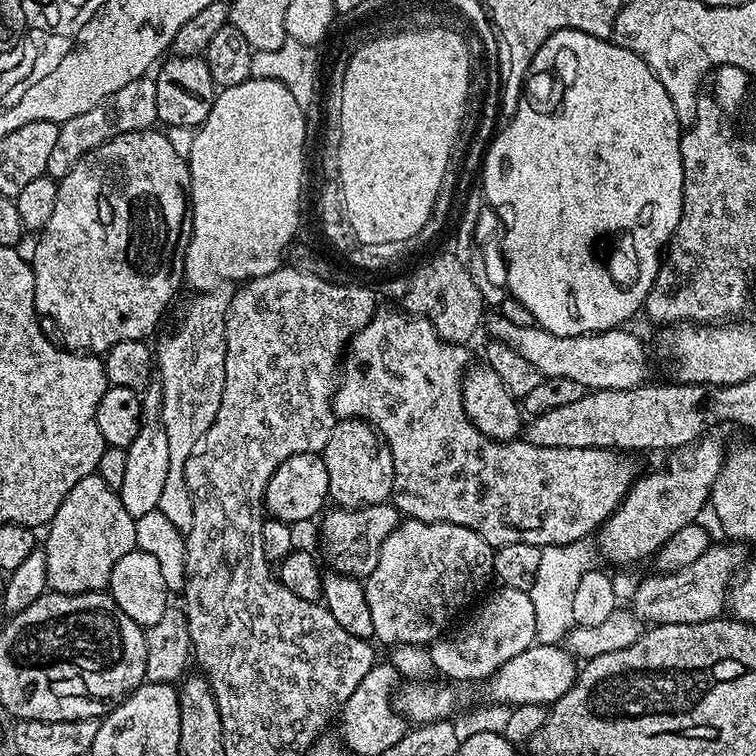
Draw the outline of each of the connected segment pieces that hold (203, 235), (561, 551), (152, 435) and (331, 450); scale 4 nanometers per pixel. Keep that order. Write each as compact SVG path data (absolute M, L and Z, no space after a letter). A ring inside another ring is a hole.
M251 79L246 82L242 82L238 86L230 86L229 88L223 89L217 95L216 100L212 103L212 109L210 114L204 119L204 123L200 125L199 128L195 129L194 135L192 137L192 146L190 148L190 154L186 157L188 162L188 173L190 174L190 182L192 183L190 189L190 235L186 240L186 247L183 249L184 254L184 280L190 282L193 280L197 284L197 289L200 290L211 290L217 287L218 282L228 282L224 280L236 280L235 282L247 282L255 278L256 276L265 276L270 274L273 270L281 267L282 261L285 259L286 253L290 245L297 239L296 227L300 224L300 190L306 186L306 180L300 178L300 146L301 136L304 135L303 121L306 117L305 109L298 106L298 102L294 102L294 94L290 94L290 90L286 90L286 86L282 86L282 82L277 80L258 80Z
M584 540L573 544L549 544L541 547L542 562L538 565L538 578L530 593L534 602L534 622L536 640L542 644L560 644L568 631L574 627L574 590L578 587L578 578L593 571L597 553Z
M159 382L149 383L148 387L140 392L142 422L138 438L134 438L134 442L127 449L126 478L122 478L122 486L118 490L126 512L134 517L159 509L166 474L170 474L170 442L166 442L166 430L160 421L163 393L164 385Z
M340 418L335 421L330 430L330 438L322 453L326 474L328 475L328 498L333 505L341 508L361 508L371 504L383 504L393 495L396 487L394 474L394 458L388 445L383 443L375 427L367 420L360 418L360 440L358 434L352 432L356 428L354 418ZM360 442L374 442L379 446L358 446Z

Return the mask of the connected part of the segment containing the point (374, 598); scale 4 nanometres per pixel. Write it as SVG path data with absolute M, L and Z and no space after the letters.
M415 518L401 519L400 525L392 531L386 538L386 542L382 542L382 550L378 554L378 566L374 570L374 574L370 574L363 581L364 593L366 594L366 602L370 606L370 618L374 618L374 637L377 641L388 644L387 646L395 646L397 644L414 644L417 646L431 645L432 641L439 640L445 635L448 623L452 620L452 615L459 608L464 608L484 587L487 586L488 580L493 579L492 575L492 553L494 549L491 544L487 544L483 538L474 530L470 530L461 524L450 524L447 520L417 520Z

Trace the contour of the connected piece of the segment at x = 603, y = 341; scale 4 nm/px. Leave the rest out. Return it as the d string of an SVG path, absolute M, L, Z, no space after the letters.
M499 314L489 315L486 320L486 332L492 335L493 341L510 346L526 358L534 370L538 370L541 377L570 378L578 382L586 390L626 390L636 388L639 384L645 383L648 372L648 356L644 353L644 344L632 332L624 332L623 327L611 328L605 332L598 332L590 336L559 336L548 332L539 326L514 326L514 322L508 321L505 316Z

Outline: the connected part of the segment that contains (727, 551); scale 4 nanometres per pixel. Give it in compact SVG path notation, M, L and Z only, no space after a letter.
M740 542L713 543L702 558L690 562L677 572L648 576L632 592L631 611L649 625L670 623L704 623L719 617L725 611L730 585L737 579L750 553Z

